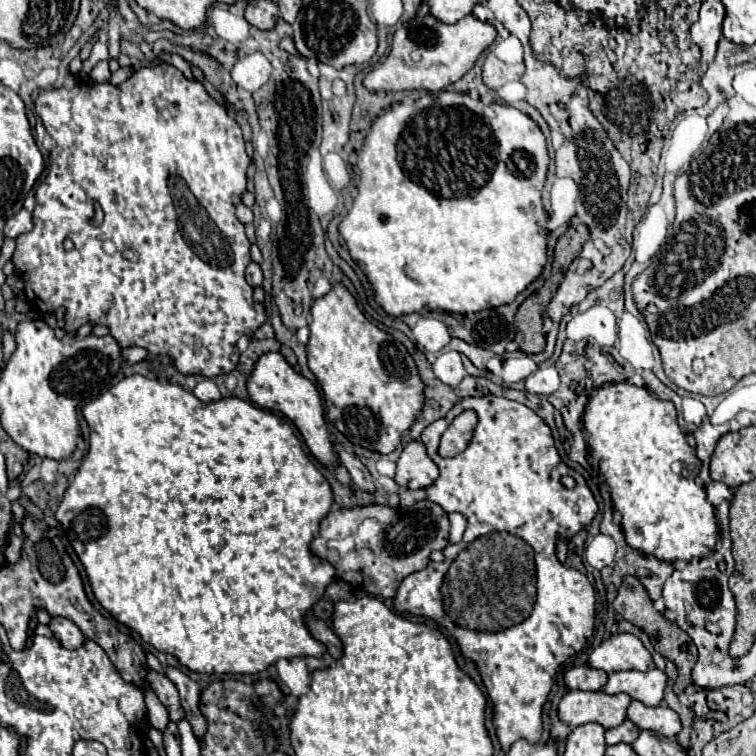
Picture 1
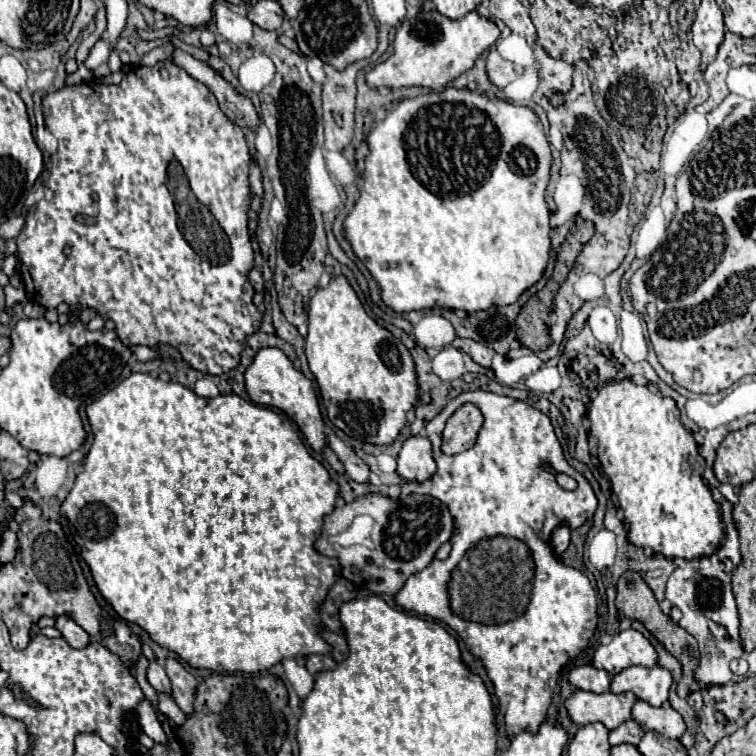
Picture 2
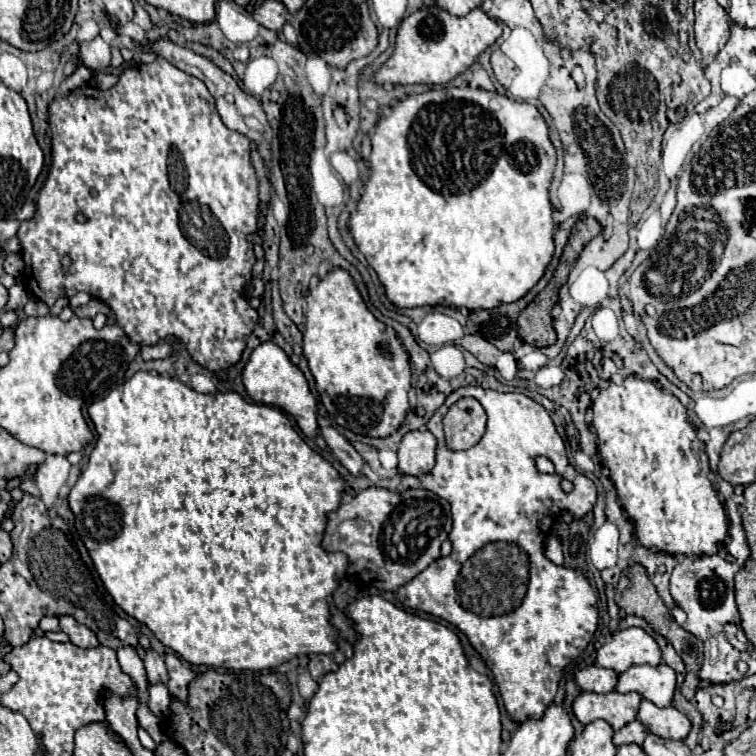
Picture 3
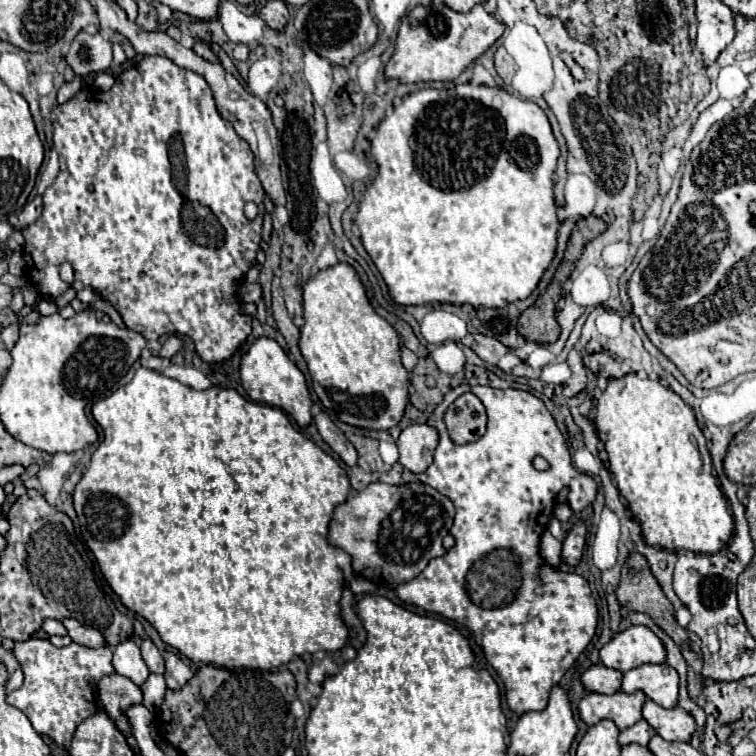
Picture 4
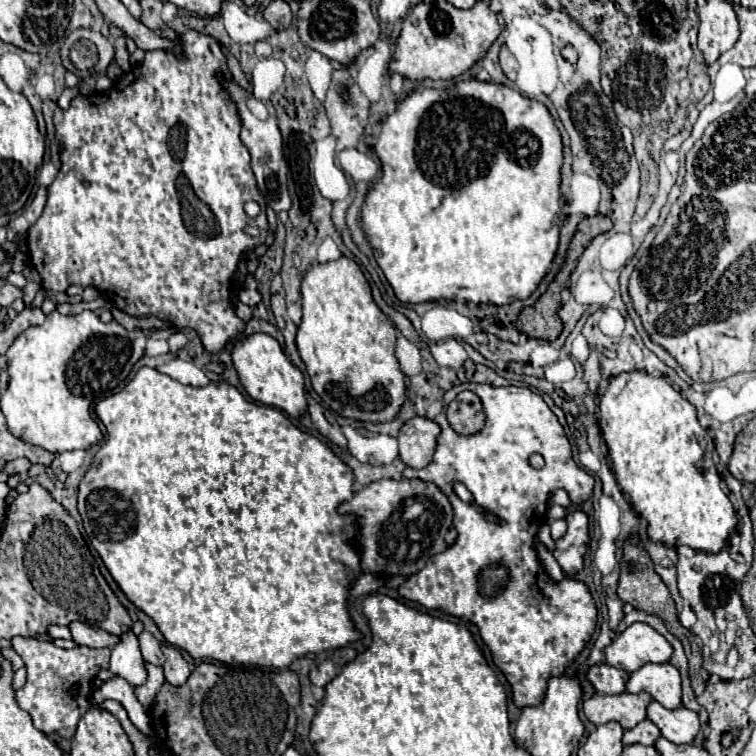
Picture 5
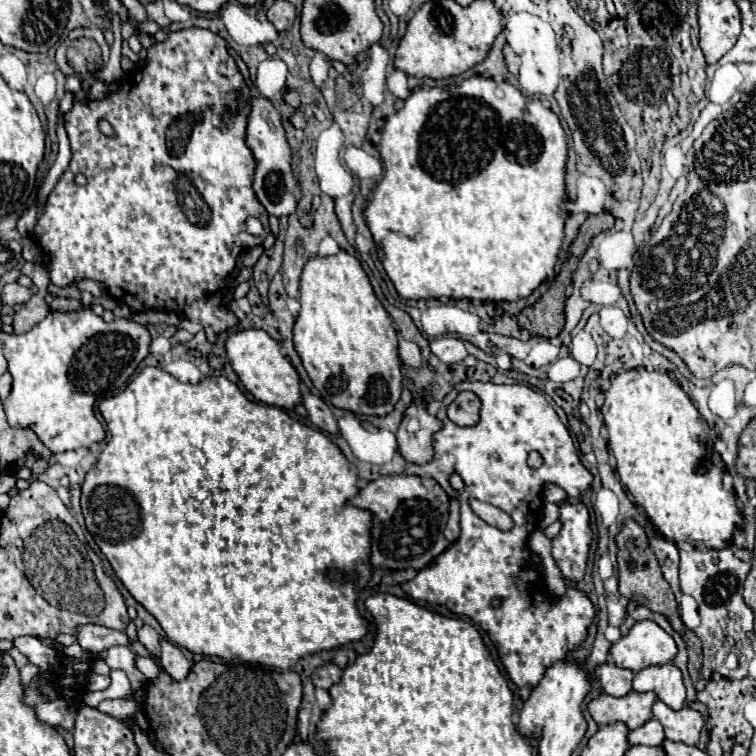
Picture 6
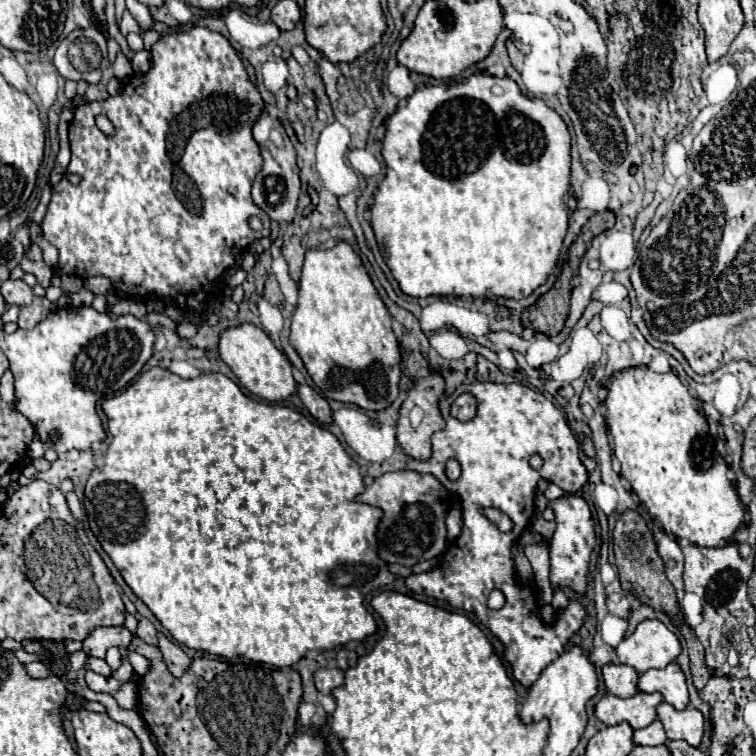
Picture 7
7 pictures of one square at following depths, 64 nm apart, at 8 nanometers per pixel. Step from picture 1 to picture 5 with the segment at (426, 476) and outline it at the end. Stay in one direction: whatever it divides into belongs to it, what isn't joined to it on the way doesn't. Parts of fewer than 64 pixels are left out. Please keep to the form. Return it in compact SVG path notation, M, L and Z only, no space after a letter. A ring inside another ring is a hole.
M414 416L412 420L408 420L398 434L400 460L414 470L426 468L434 456L438 434L438 424L428 418Z

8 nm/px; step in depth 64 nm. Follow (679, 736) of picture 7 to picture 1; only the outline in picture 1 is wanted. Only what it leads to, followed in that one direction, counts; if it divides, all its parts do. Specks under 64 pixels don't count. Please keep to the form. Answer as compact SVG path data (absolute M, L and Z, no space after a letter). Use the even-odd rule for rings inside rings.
M632 700L632 704L628 706L628 720L634 722L638 728L652 730L666 738L674 738L680 732L678 714L670 710L666 704L650 708L638 700Z

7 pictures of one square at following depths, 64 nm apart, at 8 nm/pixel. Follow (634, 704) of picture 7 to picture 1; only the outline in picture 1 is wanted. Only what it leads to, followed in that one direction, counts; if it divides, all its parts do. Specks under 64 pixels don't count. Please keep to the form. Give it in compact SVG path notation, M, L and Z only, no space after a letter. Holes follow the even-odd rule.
M568 690L558 704L558 716L568 726L596 722L604 728L614 728L626 720L626 708L632 702L628 694L610 696L602 690L582 692Z

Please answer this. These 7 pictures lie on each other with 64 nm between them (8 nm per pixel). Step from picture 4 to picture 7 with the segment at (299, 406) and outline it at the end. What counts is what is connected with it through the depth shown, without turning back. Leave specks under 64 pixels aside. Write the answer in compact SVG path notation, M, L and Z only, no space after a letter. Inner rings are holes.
M242 324L238 328L224 330L220 336L220 356L230 366L230 370L238 376L240 384L262 400L284 402L292 394L296 394L296 380L292 376L292 364L274 346L270 336L262 328L254 324Z

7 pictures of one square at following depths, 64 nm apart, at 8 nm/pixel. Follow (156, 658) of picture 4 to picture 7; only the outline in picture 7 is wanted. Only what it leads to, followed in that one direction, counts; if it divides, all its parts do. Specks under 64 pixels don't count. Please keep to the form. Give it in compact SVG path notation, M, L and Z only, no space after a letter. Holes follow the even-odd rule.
M142 618L140 622L138 622L138 630L136 630L136 636L140 638L140 640L144 640L146 644L152 644L152 646L158 646L158 638L156 638L156 628L152 626L152 622L148 622L146 618Z

